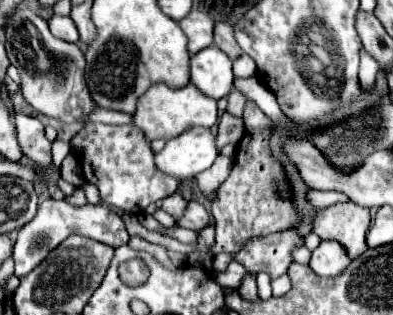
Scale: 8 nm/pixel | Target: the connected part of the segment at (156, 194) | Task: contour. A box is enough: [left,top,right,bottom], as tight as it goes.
[75,122,179,214]

